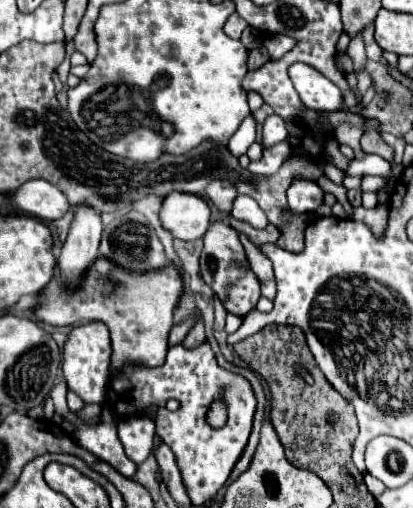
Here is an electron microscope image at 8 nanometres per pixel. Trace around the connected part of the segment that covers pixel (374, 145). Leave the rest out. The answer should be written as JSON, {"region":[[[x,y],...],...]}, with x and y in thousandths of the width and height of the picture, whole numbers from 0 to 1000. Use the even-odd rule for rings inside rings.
{"region":[[[893,256],[893,260],[879,264],[879,272],[874,272],[874,295],[884,303],[913,303],[913,307],[932,311],[937,319],[947,319],[952,315],[952,303],[956,303],[952,291],[937,287],[927,280],[927,272],[918,268],[918,260],[908,260],[908,256]]]}

